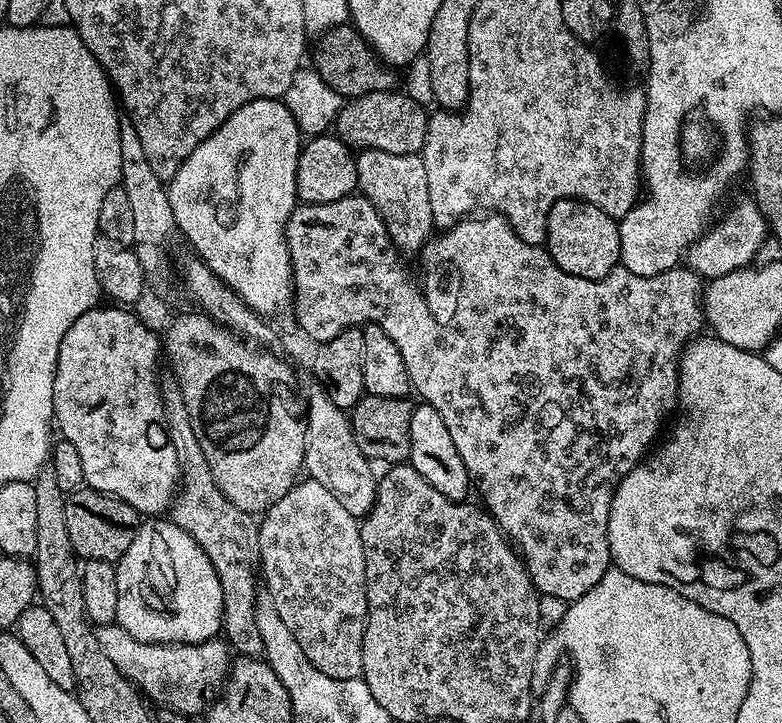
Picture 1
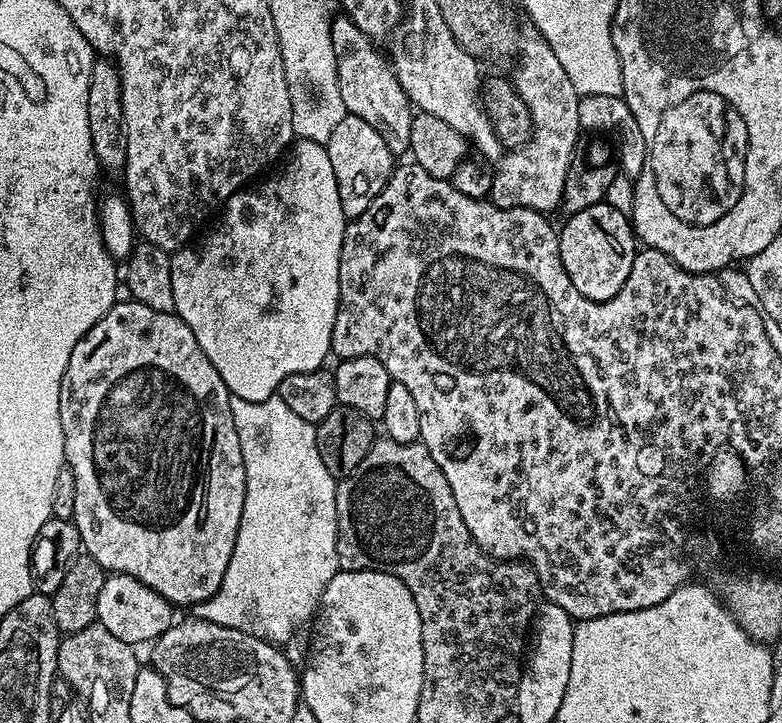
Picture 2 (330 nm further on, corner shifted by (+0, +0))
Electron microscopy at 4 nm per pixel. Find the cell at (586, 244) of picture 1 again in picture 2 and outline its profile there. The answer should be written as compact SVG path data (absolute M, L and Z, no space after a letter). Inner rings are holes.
M601 202L569 215L564 220L564 229L561 227L558 232L562 266L566 266L570 282L574 282L574 290L591 300L609 300L622 290L638 251L629 213L608 203Z

